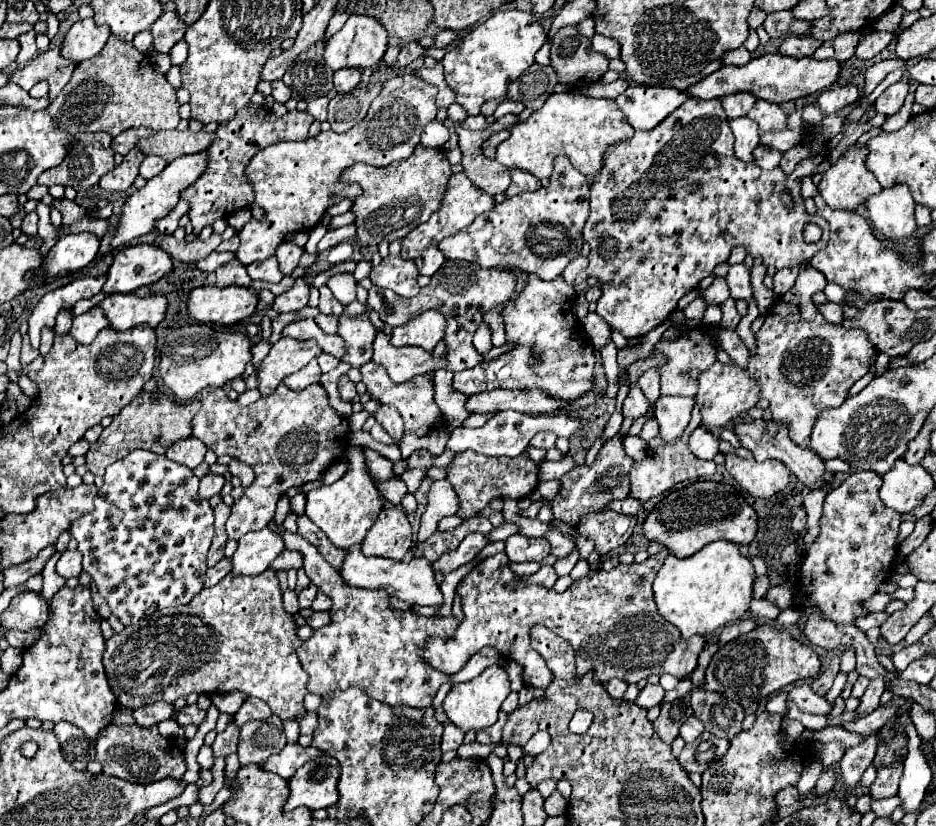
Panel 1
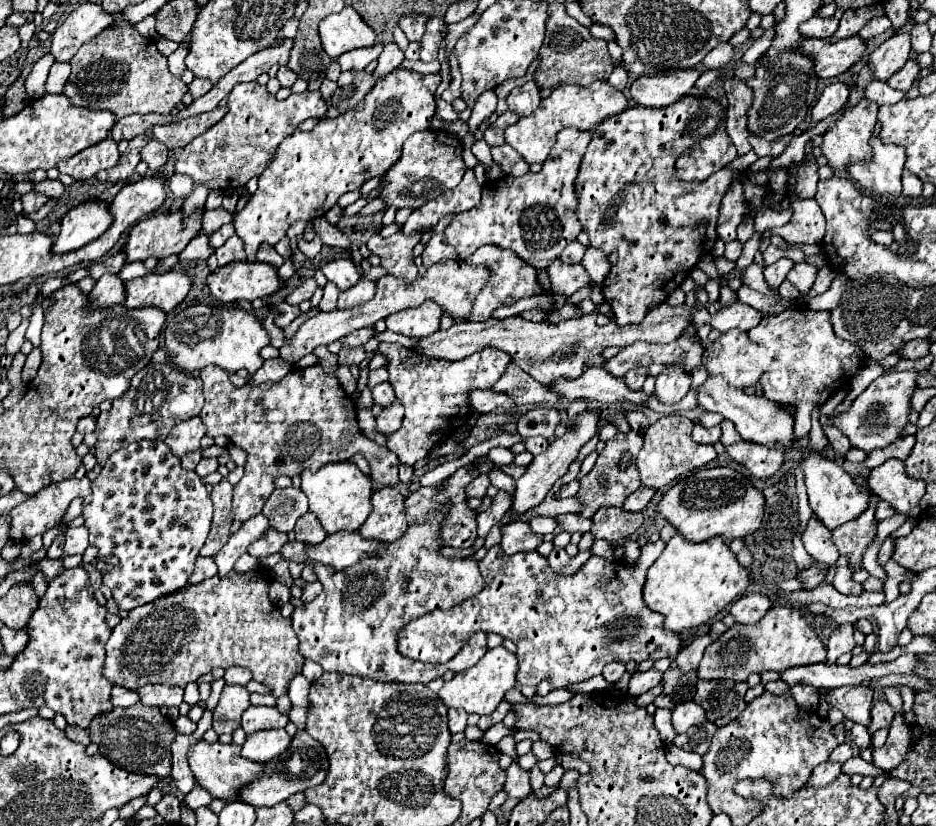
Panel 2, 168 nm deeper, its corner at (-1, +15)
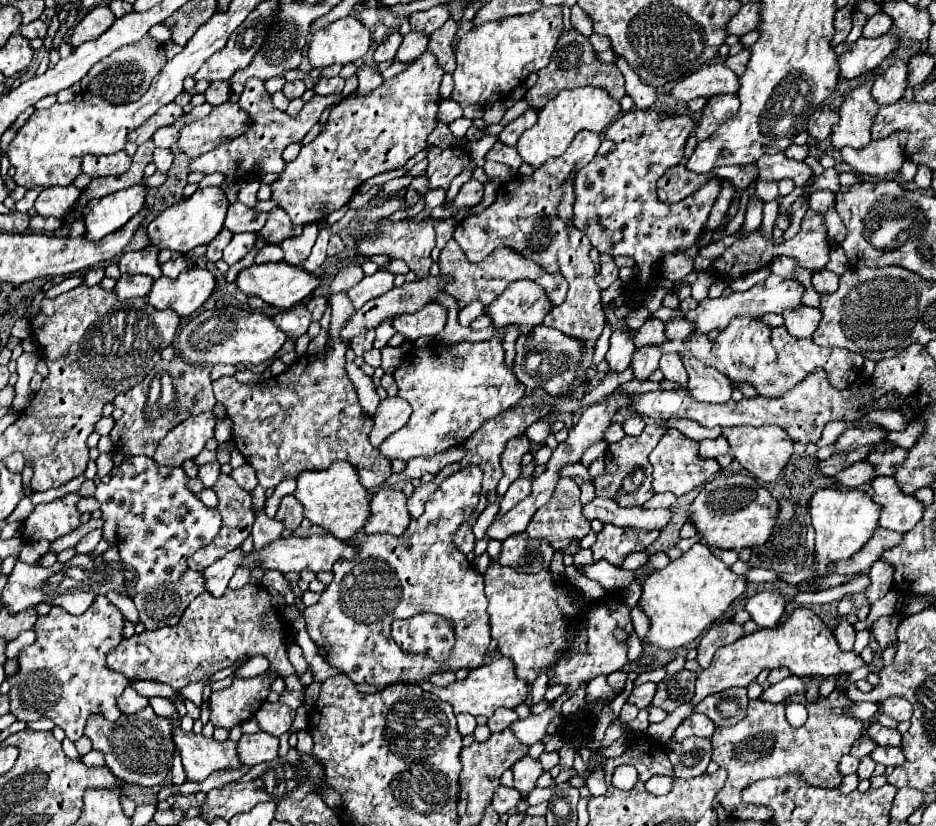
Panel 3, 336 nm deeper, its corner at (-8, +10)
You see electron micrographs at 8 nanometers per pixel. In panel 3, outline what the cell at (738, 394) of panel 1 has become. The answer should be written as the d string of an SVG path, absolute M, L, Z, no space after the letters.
M734 318L726 330L714 340L714 352L720 352L726 362L758 366L758 360L772 360L774 346L770 328L758 318Z

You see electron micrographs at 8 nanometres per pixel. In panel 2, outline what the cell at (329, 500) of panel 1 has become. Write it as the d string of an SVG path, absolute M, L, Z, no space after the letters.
M351 461L323 465L319 471L301 473L301 491L309 499L309 511L317 515L327 533L357 531L371 513L371 479Z

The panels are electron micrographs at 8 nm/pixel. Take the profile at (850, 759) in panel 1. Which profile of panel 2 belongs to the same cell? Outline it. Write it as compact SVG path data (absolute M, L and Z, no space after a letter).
M877 701L871 709L871 727L869 727L869 733L873 735L877 729L881 727L887 727L895 717L895 711L893 707L887 703L887 701Z

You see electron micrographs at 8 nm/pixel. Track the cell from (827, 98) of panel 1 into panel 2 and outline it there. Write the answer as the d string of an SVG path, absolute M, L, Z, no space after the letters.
M831 83L823 89L821 97L817 99L815 107L811 109L811 119L813 123L823 121L825 117L837 113L849 99L849 89L845 83Z

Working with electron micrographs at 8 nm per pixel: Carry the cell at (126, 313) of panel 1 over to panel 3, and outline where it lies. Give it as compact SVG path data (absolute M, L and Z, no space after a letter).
M190 268L174 280L160 276L152 284L148 304L156 310L172 308L180 316L190 316L208 300L214 286L214 274L206 268Z

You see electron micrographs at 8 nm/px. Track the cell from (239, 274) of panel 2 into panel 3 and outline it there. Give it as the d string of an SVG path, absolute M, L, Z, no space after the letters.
M276 262L276 264L254 264L250 268L244 268L238 278L236 278L236 286L240 292L244 292L246 296L258 296L262 298L266 304L272 304L276 308L292 308L296 302L300 302L302 298L306 298L316 286L320 284L320 278L316 278L314 274L304 272L298 266L290 266L286 262Z

